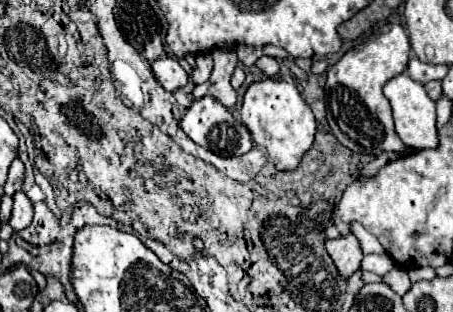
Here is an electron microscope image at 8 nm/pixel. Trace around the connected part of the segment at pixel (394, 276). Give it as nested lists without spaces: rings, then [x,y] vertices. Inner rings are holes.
[[[395,266],[391,272],[387,272],[387,274],[383,276],[383,282],[385,282],[393,292],[397,292],[399,296],[407,294],[409,288],[411,288],[411,284],[413,284],[413,282],[409,280],[407,270],[403,270],[403,268],[399,268],[399,266]]]

